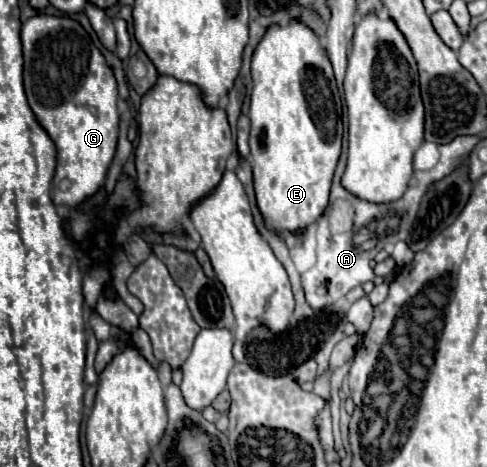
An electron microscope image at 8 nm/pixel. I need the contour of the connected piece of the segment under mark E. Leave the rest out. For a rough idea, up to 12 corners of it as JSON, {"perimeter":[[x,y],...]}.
{"perimeter":[[318,36],[252,58],[256,204],[278,234],[328,206],[340,96]]}

